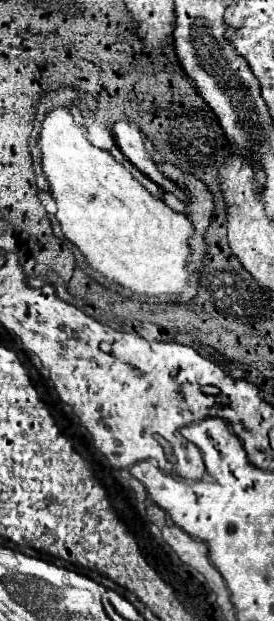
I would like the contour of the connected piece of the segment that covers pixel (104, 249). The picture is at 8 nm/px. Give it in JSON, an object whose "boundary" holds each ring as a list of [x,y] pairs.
{"boundary":[[[54,108],[42,122],[38,146],[42,150],[42,168],[50,184],[50,192],[58,204],[56,220],[64,236],[86,256],[88,264],[104,274],[108,280],[118,282],[124,288],[140,294],[182,294],[186,288],[186,256],[188,236],[192,234],[192,222],[154,198],[110,152],[94,148],[82,128],[72,120],[66,108]]]}

